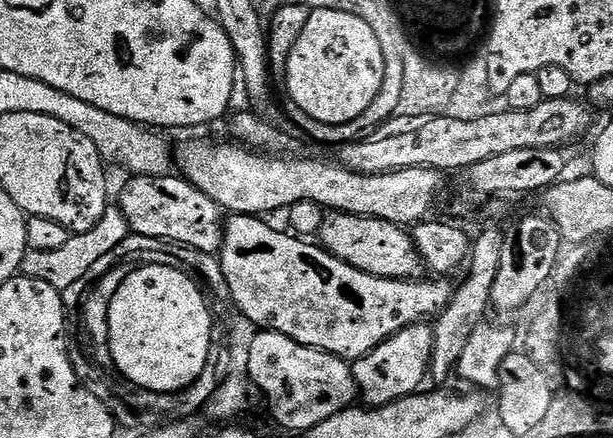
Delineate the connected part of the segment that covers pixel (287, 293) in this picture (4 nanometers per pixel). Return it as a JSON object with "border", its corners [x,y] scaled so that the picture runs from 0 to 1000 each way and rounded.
{"border":[[[423,491],[372,493],[364,527],[362,571],[354,587],[385,701],[413,740],[423,742],[416,747],[424,753],[457,760],[478,774],[486,788],[522,797],[546,815],[558,815],[568,829],[577,829],[669,742],[697,737],[715,726],[736,689],[739,651],[734,651],[734,639],[643,642],[610,632],[553,596],[519,557],[468,527],[454,532],[445,516],[434,514],[429,505],[434,502]]]}

